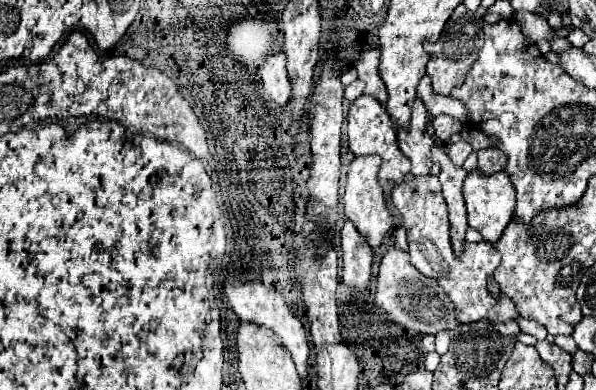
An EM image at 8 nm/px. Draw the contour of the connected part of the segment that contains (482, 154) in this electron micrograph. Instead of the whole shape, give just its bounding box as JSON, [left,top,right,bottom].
[478,149,506,173]

